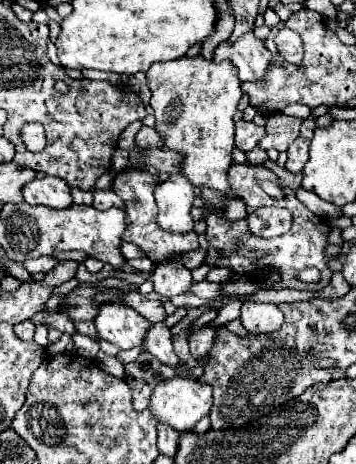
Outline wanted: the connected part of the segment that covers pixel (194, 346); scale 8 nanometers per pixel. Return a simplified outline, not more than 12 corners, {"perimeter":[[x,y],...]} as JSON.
{"perimeter":[[205,326],[189,334],[189,352],[195,360],[213,348],[219,328]]}

